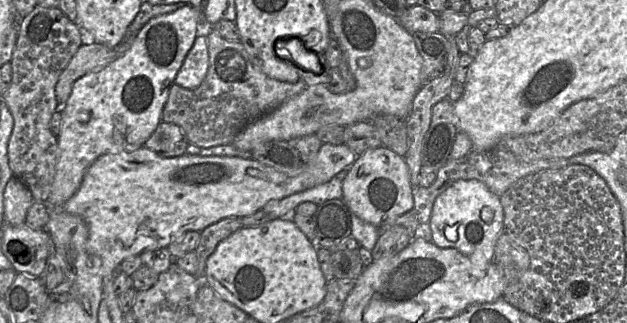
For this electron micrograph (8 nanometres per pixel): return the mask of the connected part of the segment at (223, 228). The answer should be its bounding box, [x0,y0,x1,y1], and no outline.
[195,217,243,283]

